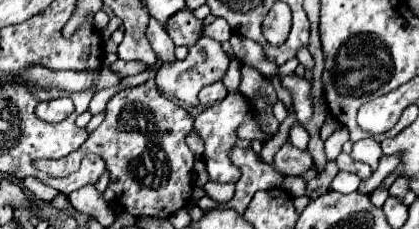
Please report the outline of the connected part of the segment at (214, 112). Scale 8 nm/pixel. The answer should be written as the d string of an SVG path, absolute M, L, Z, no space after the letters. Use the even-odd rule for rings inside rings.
M231 89L229 95L227 95L221 103L217 103L217 105L205 109L205 111L195 119L195 129L199 131L199 135L201 135L203 141L205 141L203 161L205 161L205 165L207 165L210 181L218 183L236 183L240 178L240 170L231 163L228 154L235 145L235 141L237 141L233 129L237 129L237 125L243 123L249 115L251 115L249 103L243 99L243 95L241 95L237 89Z

